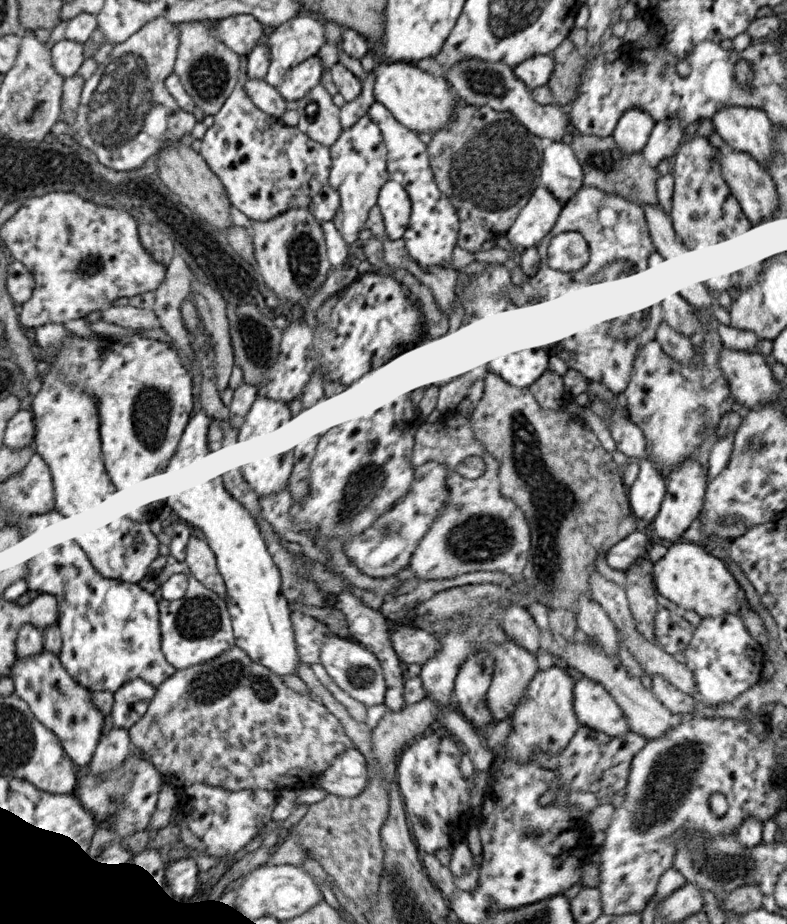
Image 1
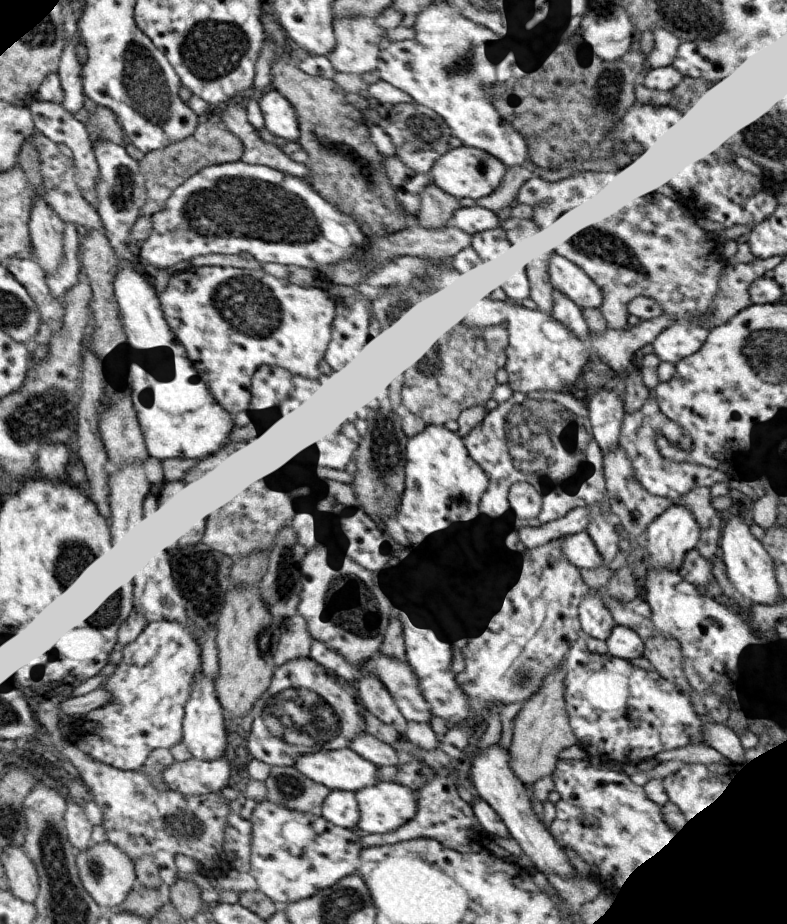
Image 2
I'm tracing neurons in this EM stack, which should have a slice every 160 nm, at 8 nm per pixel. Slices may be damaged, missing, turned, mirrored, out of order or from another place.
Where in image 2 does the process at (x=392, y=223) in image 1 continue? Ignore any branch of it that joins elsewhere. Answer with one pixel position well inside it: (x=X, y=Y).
(x=430, y=656)

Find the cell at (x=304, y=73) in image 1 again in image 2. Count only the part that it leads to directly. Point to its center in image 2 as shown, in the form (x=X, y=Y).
(x=343, y=769)

